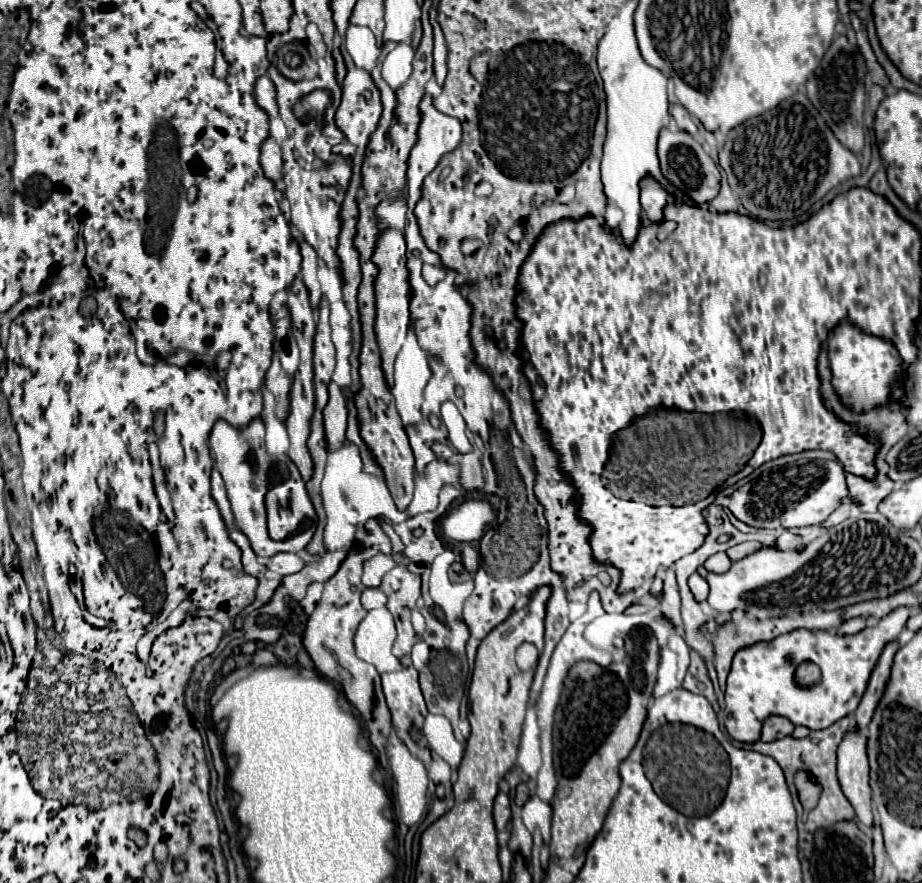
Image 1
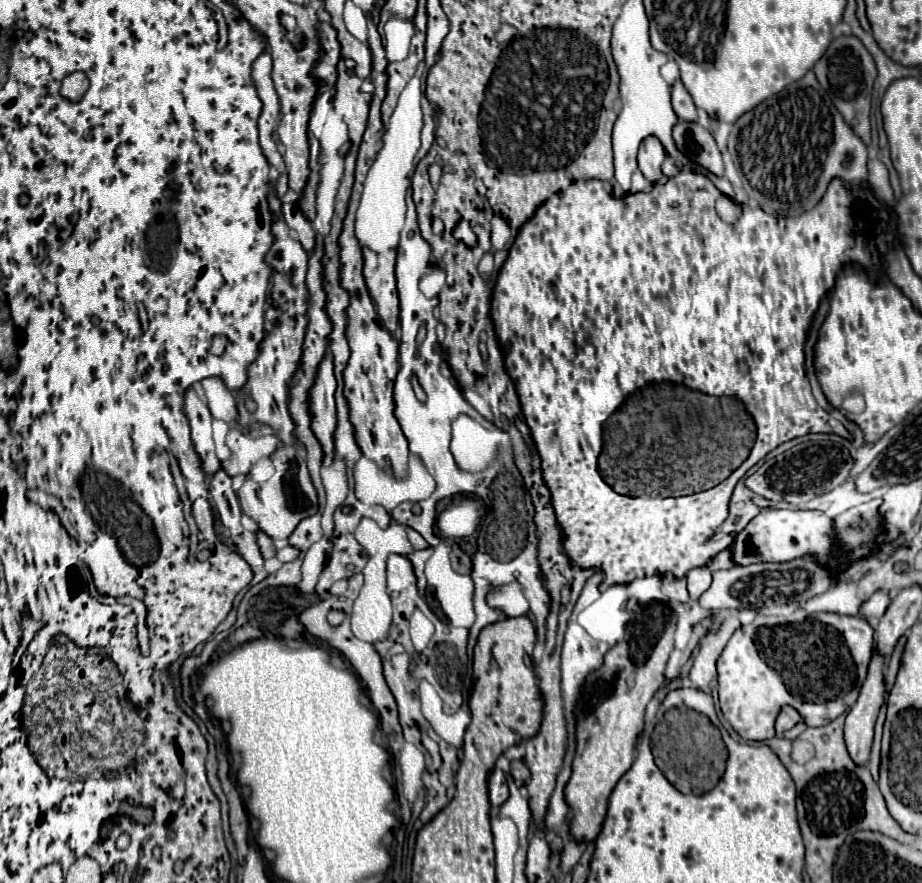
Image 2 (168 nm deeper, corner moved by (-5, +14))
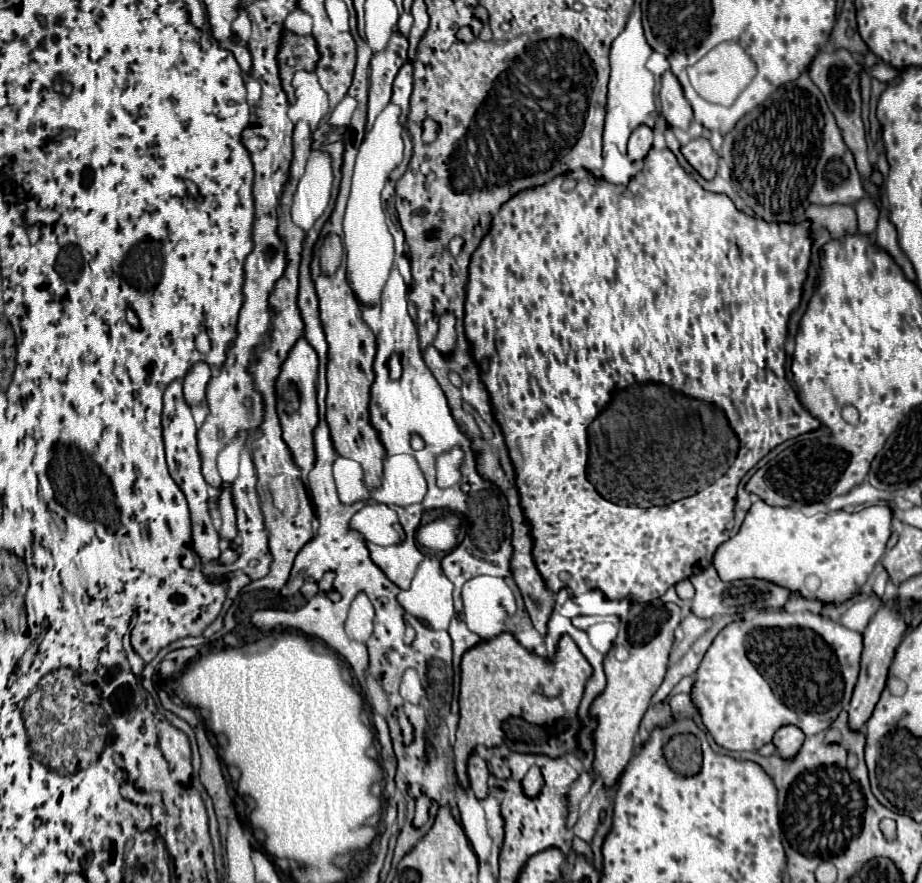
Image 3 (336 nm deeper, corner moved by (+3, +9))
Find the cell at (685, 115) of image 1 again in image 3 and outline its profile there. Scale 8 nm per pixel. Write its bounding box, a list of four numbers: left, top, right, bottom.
[659,71,693,131]

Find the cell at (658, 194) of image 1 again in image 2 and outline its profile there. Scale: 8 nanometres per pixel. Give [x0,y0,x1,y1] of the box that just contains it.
[637,136,665,182]

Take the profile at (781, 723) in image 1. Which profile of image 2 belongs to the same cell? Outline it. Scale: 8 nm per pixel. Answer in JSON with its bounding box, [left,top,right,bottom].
[775,706,801,736]

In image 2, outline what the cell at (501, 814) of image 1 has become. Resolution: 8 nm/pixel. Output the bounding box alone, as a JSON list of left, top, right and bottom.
[489,768,509,806]

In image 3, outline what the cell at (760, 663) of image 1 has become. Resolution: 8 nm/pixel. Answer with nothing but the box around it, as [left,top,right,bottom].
[691,613,861,751]

